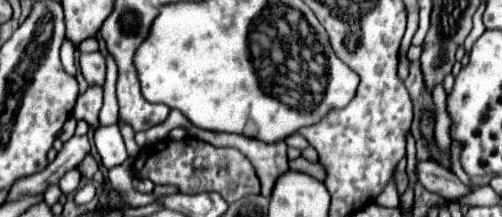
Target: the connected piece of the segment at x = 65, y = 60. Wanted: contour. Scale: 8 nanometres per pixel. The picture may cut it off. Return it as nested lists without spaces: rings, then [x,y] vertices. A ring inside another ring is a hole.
[[[64,39],[60,49],[61,63],[65,71],[75,77],[77,69],[74,65],[74,52],[75,47],[73,46],[73,44],[69,40]]]

